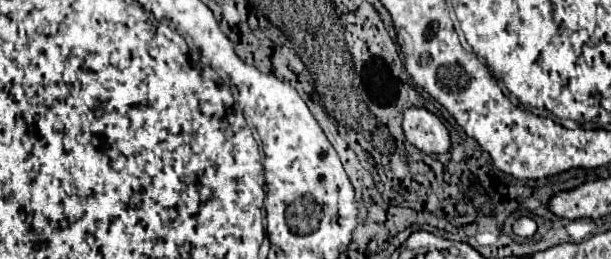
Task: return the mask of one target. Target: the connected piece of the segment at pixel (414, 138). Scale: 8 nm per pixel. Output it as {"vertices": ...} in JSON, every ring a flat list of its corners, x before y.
{"vertices":[[408,108,404,112,404,134,410,144,428,154,442,154,450,150,450,136,446,126,424,108]]}

